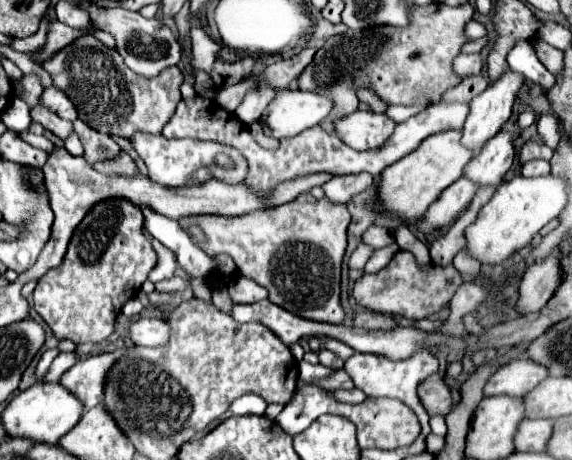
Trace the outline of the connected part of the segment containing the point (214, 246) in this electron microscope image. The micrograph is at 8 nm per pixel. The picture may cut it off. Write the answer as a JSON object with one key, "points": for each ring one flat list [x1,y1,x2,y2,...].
{"points":[[308,192,298,196,296,200,282,204,270,210,258,210,246,216,228,218,228,216,194,216,180,220,180,226,186,230,186,224,198,224,208,236,206,244,200,244,204,252,210,256,228,254,242,276,256,280,260,286,268,290,268,298,282,306,284,310,302,316,306,320,324,322,324,324,344,324,346,314,340,304,340,274,342,274,342,258,348,246,348,226,350,212,346,204,330,204,326,198,316,200]]}

